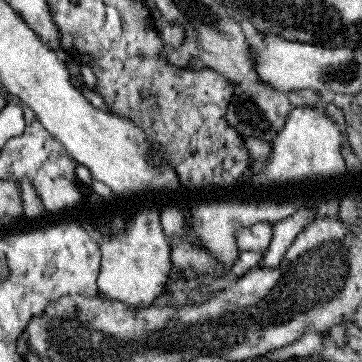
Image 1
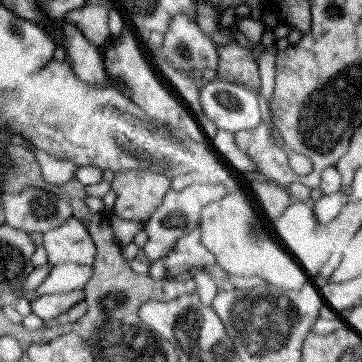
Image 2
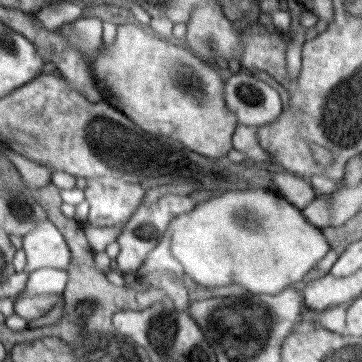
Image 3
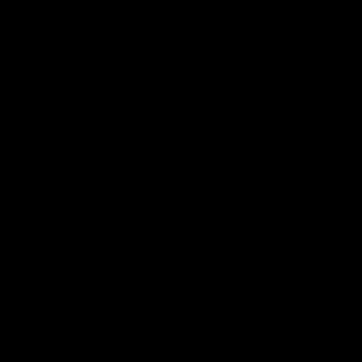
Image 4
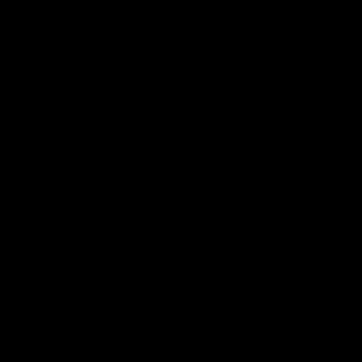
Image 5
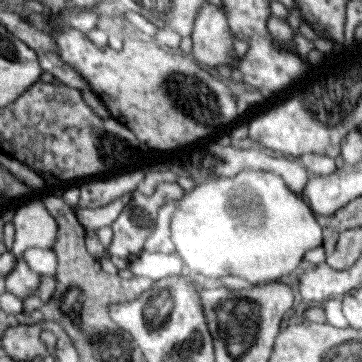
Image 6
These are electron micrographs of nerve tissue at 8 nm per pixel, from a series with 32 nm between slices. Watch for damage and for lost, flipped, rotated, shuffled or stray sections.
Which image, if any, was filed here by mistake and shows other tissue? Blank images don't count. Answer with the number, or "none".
1

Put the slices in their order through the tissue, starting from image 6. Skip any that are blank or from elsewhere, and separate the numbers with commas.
6, 3, 2

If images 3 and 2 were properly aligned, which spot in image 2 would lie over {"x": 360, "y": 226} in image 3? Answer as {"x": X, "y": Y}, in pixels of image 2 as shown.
{"x": 344, "y": 229}

